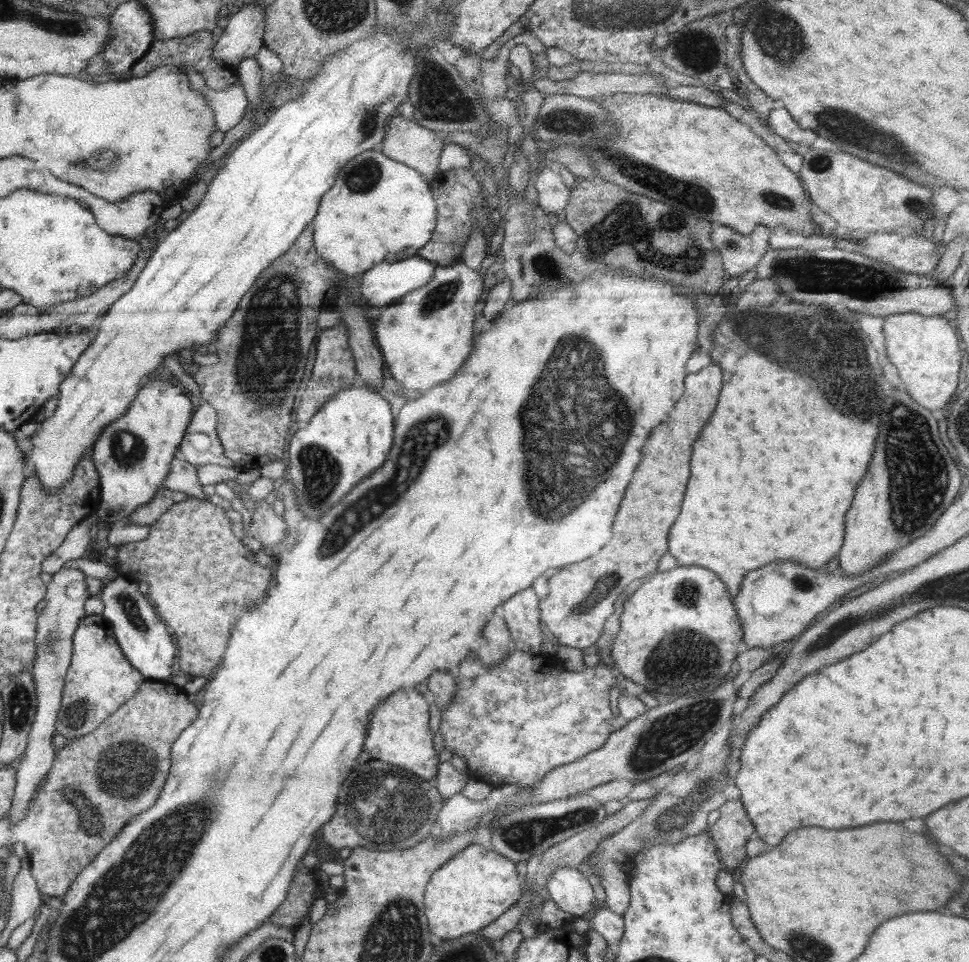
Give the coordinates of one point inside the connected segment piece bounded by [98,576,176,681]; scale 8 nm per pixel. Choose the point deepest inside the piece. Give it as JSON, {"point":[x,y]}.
{"point":[147,643]}

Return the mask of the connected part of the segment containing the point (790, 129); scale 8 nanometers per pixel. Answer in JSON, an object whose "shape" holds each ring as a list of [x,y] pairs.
{"shape":[[[784,106],[769,112],[767,124],[783,139],[809,147],[818,137],[816,132],[798,124]]]}

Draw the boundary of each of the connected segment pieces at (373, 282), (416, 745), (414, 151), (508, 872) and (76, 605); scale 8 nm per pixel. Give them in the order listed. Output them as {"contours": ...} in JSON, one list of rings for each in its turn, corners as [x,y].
{"contours":[[[[420,256],[402,262],[380,262],[363,275],[362,298],[372,306],[388,306],[404,294],[425,288],[434,277],[435,267]]],[[[400,688],[394,696],[384,700],[384,716],[368,720],[368,734],[364,738],[364,752],[387,764],[399,766],[422,780],[432,782],[437,774],[434,734],[429,727],[428,704],[414,688]]],[[[396,113],[389,124],[384,140],[381,142],[380,151],[396,162],[411,166],[424,175],[428,184],[434,184],[438,180],[438,163],[444,146],[442,133],[418,124],[413,118],[405,118]]],[[[472,843],[431,875],[424,892],[430,932],[445,941],[480,931],[514,906],[522,898],[523,888],[513,860]]],[[[62,566],[56,569],[52,575],[52,581],[47,582],[46,595],[44,595],[46,606],[38,614],[38,623],[36,623],[36,637],[34,637],[34,642],[36,642],[34,656],[36,657],[34,657],[34,667],[31,670],[37,696],[37,709],[24,755],[15,764],[17,784],[12,807],[6,817],[8,822],[23,820],[30,801],[34,799],[39,785],[53,765],[57,749],[52,744],[52,738],[55,736],[55,724],[62,700],[64,677],[72,660],[72,637],[78,627],[78,621],[85,616],[84,608],[88,597],[90,594],[85,574],[78,567]]]]}

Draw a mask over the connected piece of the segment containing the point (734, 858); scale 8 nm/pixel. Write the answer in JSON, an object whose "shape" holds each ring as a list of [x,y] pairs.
{"shape":[[[740,799],[727,801],[718,810],[719,818],[708,827],[721,858],[722,864],[732,869],[737,875],[740,865],[746,862],[746,841],[756,835],[756,828],[744,811]]]}

